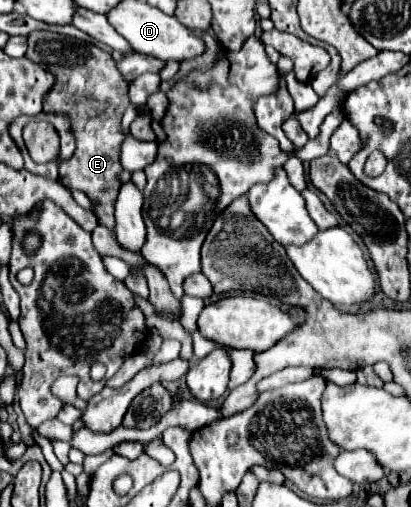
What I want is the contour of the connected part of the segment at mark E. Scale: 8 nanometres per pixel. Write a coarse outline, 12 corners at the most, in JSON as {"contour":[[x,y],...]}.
{"contour":[[44,30],[26,58],[56,74],[44,110],[80,140],[60,182],[112,230],[128,82],[110,52]]}

